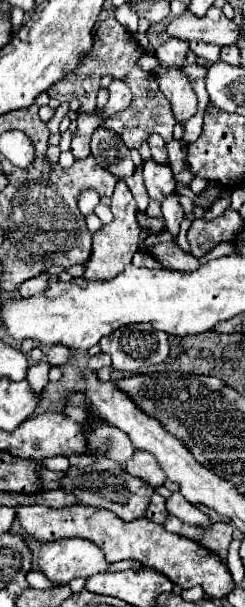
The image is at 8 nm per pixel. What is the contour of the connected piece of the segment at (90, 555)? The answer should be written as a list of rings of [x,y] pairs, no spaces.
[[[59,539],[43,545],[39,553],[39,569],[53,581],[67,585],[75,577],[91,577],[103,571],[125,571],[141,567],[137,561],[107,563],[103,551],[87,539]]]

